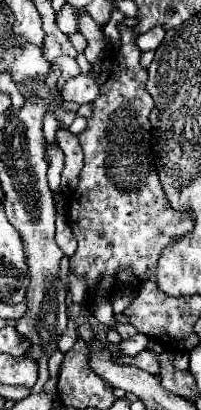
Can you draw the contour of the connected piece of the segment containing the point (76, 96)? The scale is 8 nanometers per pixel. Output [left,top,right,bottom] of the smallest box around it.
[61,71,99,105]

